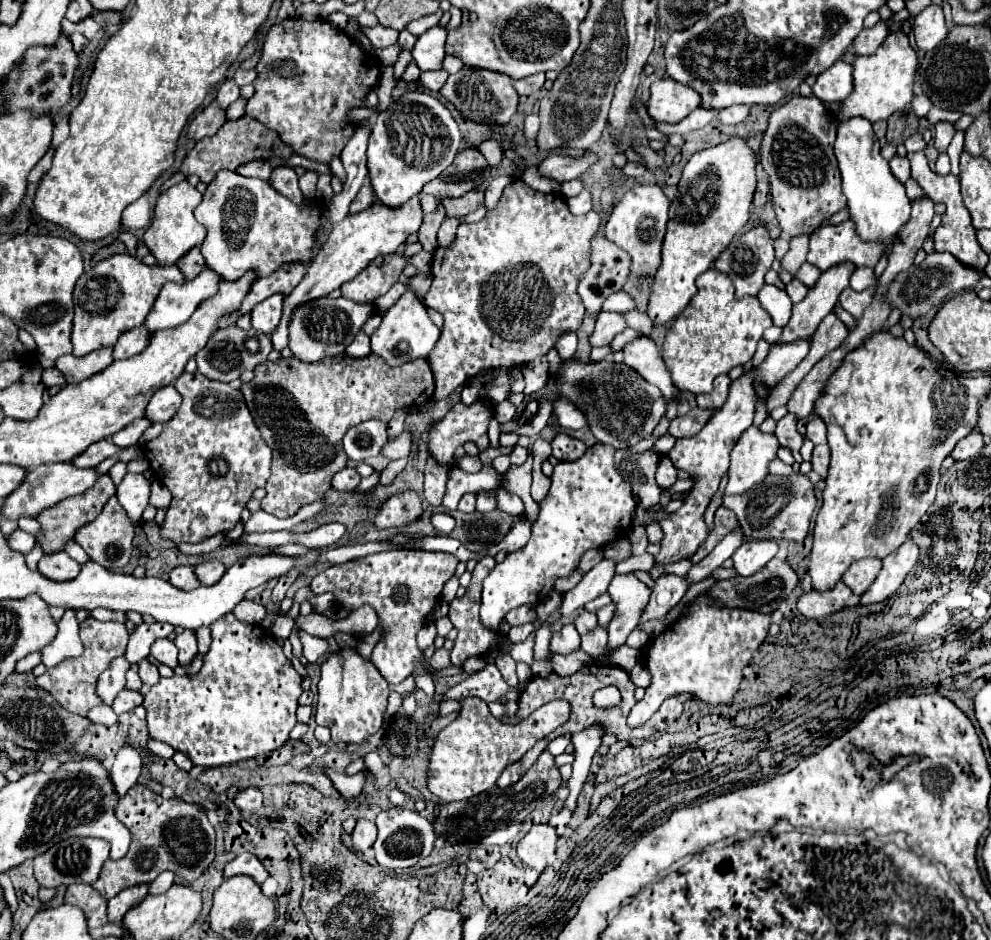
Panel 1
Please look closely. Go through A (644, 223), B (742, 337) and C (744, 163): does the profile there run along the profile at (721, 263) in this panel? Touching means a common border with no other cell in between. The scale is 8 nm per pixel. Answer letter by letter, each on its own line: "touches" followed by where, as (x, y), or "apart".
A: apart
B: touches (733, 284)
C: touches (725, 248)

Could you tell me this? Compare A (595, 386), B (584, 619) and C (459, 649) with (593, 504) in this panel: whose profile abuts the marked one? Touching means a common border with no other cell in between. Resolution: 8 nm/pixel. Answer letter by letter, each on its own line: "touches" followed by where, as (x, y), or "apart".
A: touches (609, 444)
B: apart
C: touches (480, 604)

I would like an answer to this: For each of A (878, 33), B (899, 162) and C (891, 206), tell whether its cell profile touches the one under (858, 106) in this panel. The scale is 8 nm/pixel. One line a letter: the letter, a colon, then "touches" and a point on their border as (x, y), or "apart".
A: touches (876, 48)
B: apart
C: touches (857, 116)

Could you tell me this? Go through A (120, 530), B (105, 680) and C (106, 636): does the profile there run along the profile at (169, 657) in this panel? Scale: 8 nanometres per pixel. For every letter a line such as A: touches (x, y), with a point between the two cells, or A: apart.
A: apart
B: apart
C: apart

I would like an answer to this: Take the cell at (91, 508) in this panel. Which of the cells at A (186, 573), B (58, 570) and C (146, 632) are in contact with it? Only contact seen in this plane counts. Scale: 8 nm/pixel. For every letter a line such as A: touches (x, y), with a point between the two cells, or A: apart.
A: apart
B: touches (54, 552)
C: apart

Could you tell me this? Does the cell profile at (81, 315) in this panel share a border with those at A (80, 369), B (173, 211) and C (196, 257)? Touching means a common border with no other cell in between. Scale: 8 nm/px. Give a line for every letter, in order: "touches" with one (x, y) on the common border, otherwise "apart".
A: touches (91, 352)
B: touches (165, 264)
C: touches (180, 271)

